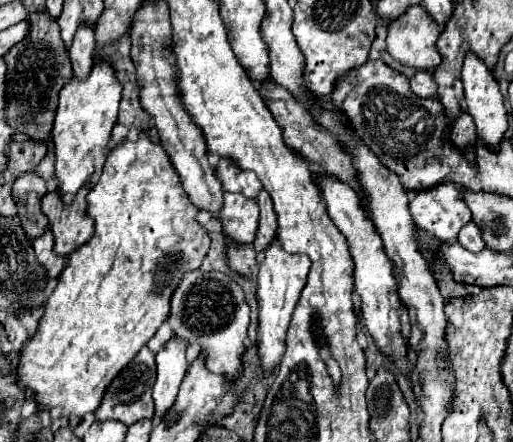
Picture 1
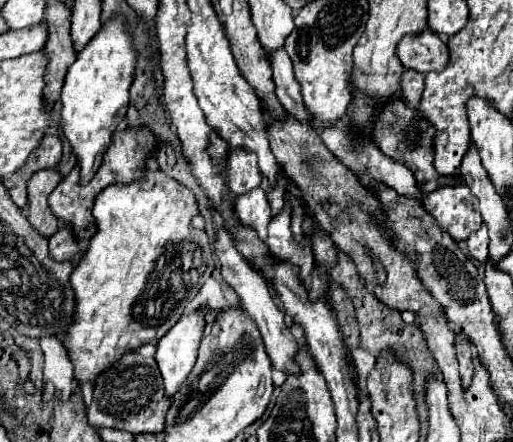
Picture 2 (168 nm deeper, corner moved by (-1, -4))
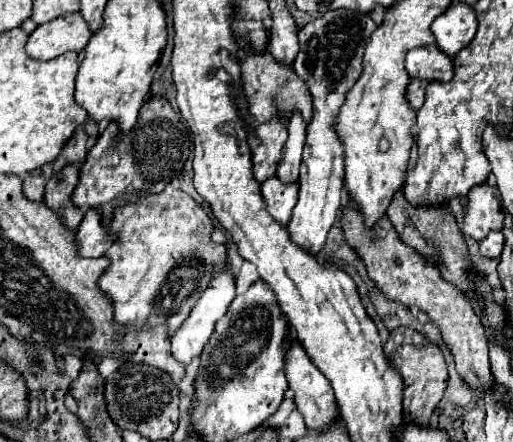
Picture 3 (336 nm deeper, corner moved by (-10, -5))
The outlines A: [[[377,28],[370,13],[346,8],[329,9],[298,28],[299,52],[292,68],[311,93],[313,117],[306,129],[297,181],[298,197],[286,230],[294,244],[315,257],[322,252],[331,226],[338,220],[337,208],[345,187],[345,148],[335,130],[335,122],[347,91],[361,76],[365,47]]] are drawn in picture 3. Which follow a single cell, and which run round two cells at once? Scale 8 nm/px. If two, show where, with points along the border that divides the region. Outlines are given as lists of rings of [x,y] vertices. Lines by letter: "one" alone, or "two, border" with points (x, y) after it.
A: one

